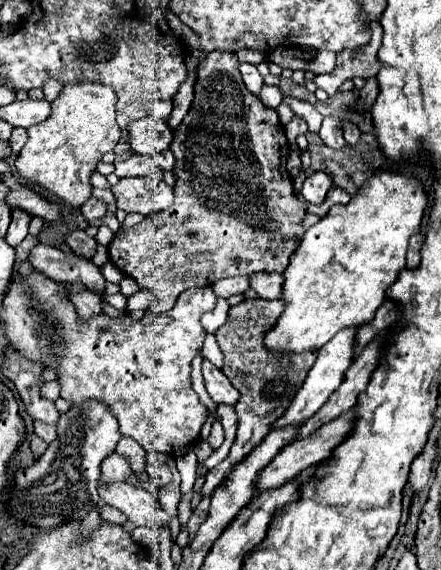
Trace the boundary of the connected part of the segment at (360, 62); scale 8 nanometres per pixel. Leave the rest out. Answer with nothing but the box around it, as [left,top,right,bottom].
[313,19,383,97]

